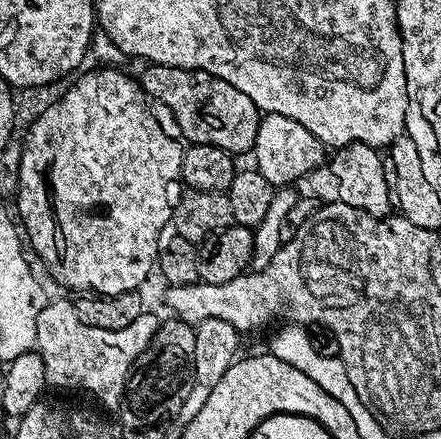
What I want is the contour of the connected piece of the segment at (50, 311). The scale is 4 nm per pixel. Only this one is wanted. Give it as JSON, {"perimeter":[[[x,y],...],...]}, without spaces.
{"perimeter":[[[70,299],[46,301],[43,312],[39,312],[35,347],[43,360],[46,383],[50,387],[58,386],[61,390],[82,390],[83,393],[105,402],[107,409],[116,411],[125,396],[129,372],[137,357],[151,344],[158,325],[159,318],[149,312],[142,312],[139,320],[131,320],[127,328],[91,328],[79,320]]]}

